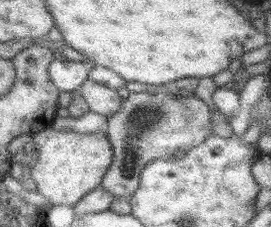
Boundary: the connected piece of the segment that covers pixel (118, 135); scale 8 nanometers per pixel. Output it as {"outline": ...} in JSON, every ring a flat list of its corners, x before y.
{"outline":[[154,86,151,92,150,89,130,92,128,98,122,101,122,109,107,118,105,132,113,145,114,159,101,187,112,196,131,197,138,190,144,166,154,159,174,157,178,149,189,150,200,145,214,133,211,116,208,104,196,95,178,95,175,91,164,89,164,86]]}

